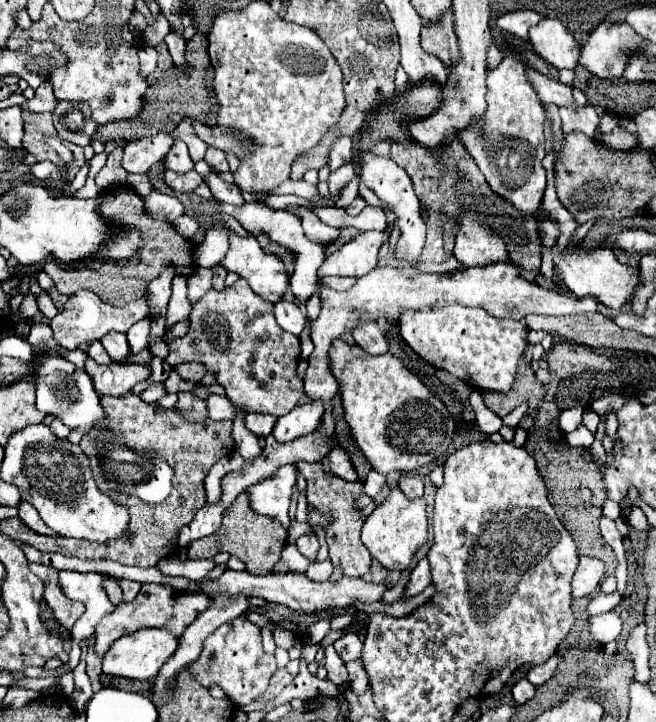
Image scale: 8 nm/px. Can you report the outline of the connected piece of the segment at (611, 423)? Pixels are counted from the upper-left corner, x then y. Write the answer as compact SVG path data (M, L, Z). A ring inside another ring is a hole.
M608 409L605 413L605 431L612 440L617 439L617 416L614 409Z

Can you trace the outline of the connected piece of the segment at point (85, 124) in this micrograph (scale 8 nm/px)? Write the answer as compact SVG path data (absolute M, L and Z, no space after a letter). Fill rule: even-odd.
M57 101L53 109L53 125L59 139L79 147L89 145L91 135L97 129L97 123L91 119L91 111L85 101Z

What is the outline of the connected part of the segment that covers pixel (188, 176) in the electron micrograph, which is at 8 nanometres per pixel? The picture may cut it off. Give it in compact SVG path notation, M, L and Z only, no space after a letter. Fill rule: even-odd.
M165 169L165 171L163 171L163 179L165 179L165 183L167 183L173 191L179 191L179 193L191 193L199 183L203 183L203 179L201 179L201 175L199 175L197 171L175 173L175 171Z

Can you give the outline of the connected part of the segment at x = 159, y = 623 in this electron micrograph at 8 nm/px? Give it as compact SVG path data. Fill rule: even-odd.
M147 583L147 585L141 587L141 591L139 591L133 601L121 603L121 605L115 607L113 613L105 615L105 617L103 617L103 627L99 627L99 623L97 623L95 633L93 633L93 635L95 635L95 645L93 645L93 649L95 649L95 653L97 653L99 657L103 657L115 639L119 639L119 637L123 637L123 635L131 635L131 633L135 633L135 631L139 631L139 629L143 629L143 627L149 627L149 625L169 629L169 631L173 631L173 635L181 637L183 631L195 621L195 617L197 617L203 609L207 609L207 603L211 603L211 599L209 599L207 595L203 595L203 593L191 595L191 593L175 591L175 589L169 587L169 585Z

